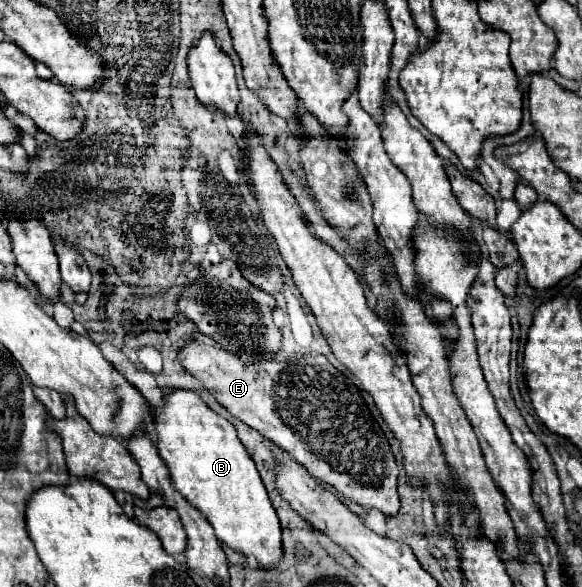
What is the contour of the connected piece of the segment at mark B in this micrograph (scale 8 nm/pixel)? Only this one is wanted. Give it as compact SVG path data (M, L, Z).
M182 388L170 390L162 398L162 402L164 402L162 408L152 408L154 410L154 432L158 436L160 456L164 458L170 470L176 490L180 490L182 496L206 516L206 520L216 530L216 538L220 540L220 544L226 544L244 556L254 556L258 566L276 566L282 560L280 522L266 494L266 488L260 480L260 474L250 454L246 452L244 444L240 442L234 426L220 414L212 412L206 406L206 402L192 390L182 390Z

